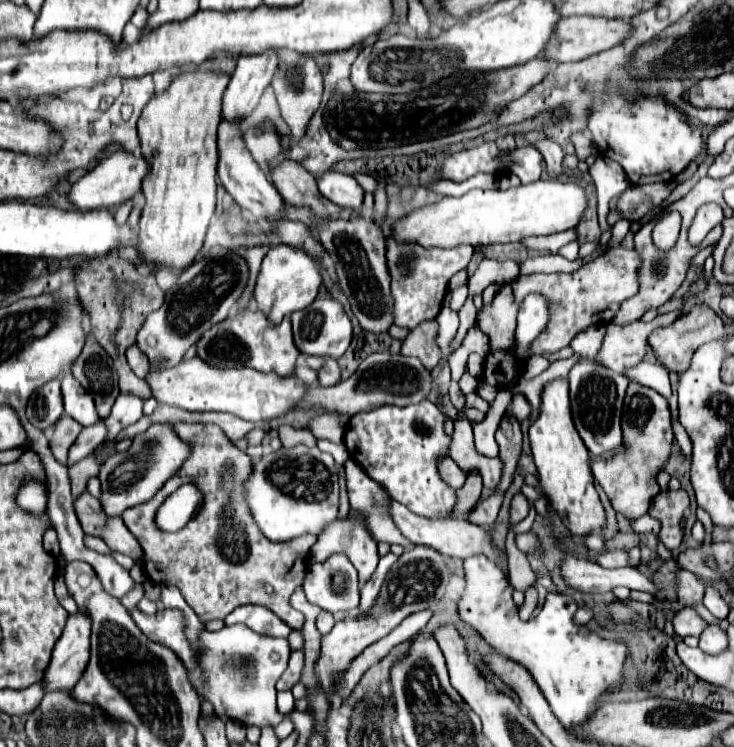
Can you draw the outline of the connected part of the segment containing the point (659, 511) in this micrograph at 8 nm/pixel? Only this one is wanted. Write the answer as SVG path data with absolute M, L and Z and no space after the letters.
M664 490L660 492L650 506L650 516L658 518L662 522L662 530L658 538L668 550L678 550L682 544L682 530L680 530L680 520L684 518L684 510L690 506L686 490Z

